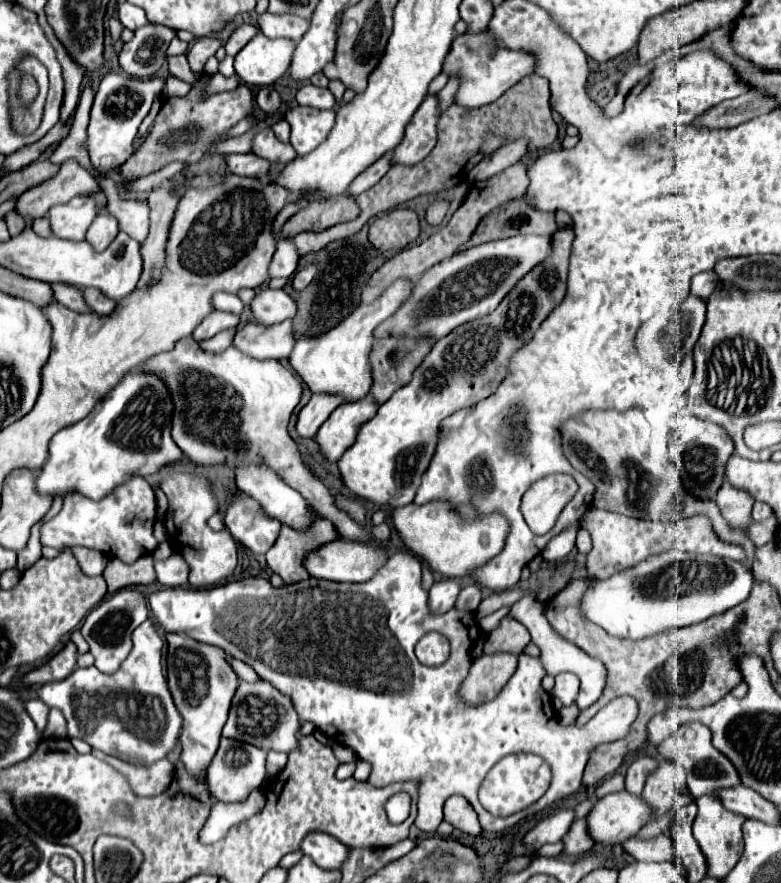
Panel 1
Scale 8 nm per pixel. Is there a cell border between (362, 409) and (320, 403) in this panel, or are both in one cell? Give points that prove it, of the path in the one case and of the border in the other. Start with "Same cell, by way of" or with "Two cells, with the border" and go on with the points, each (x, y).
Two cells, with the border (314, 439), (319, 428), (333, 413), (333, 410), (344, 402)

